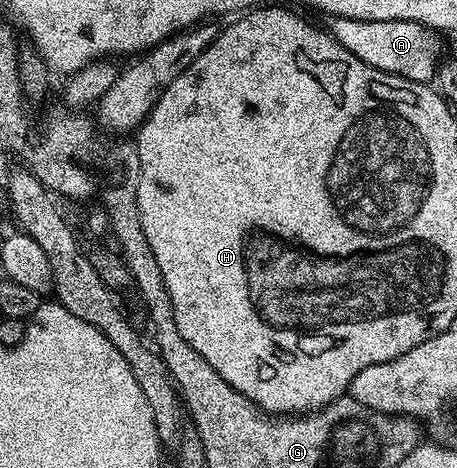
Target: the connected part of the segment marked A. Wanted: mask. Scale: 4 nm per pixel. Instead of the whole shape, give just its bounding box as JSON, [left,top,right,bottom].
[328,17,440,84]

